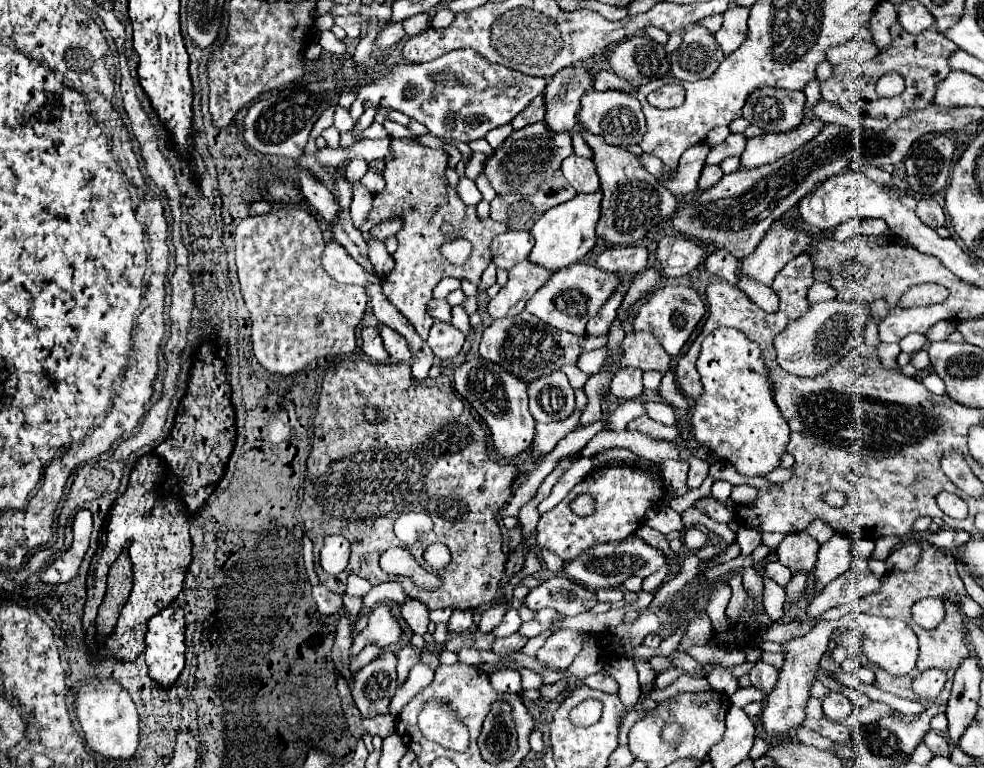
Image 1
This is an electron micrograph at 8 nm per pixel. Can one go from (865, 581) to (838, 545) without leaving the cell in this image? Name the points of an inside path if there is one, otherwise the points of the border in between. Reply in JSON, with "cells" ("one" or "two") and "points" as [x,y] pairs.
{"cells":"two","points":[[815,594],[822,592],[827,584],[830,584],[835,578],[847,572],[851,567],[853,556]]}

